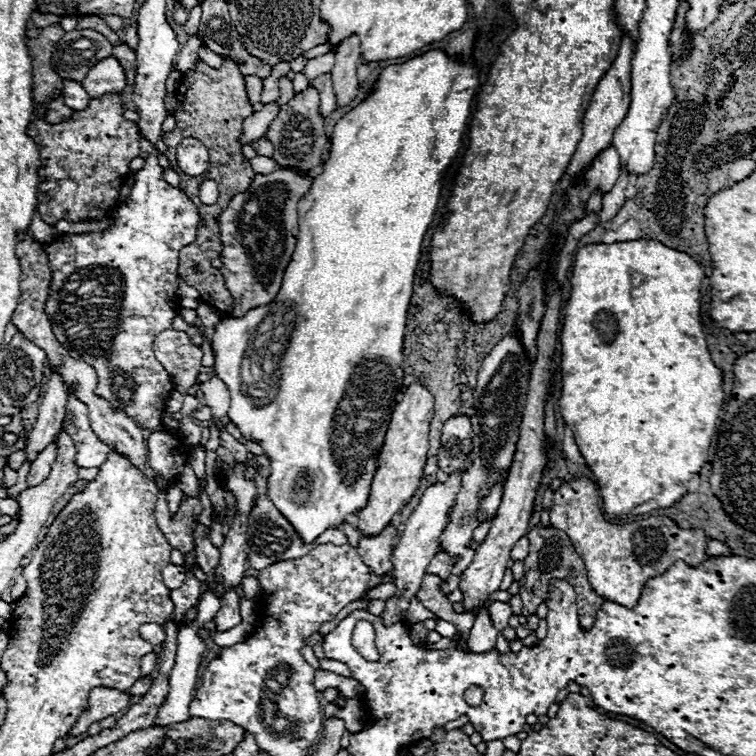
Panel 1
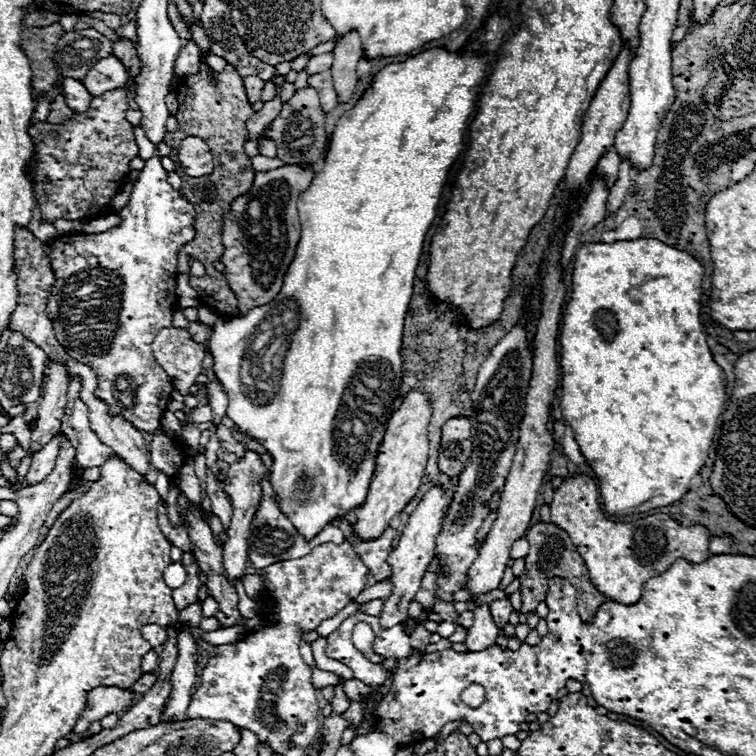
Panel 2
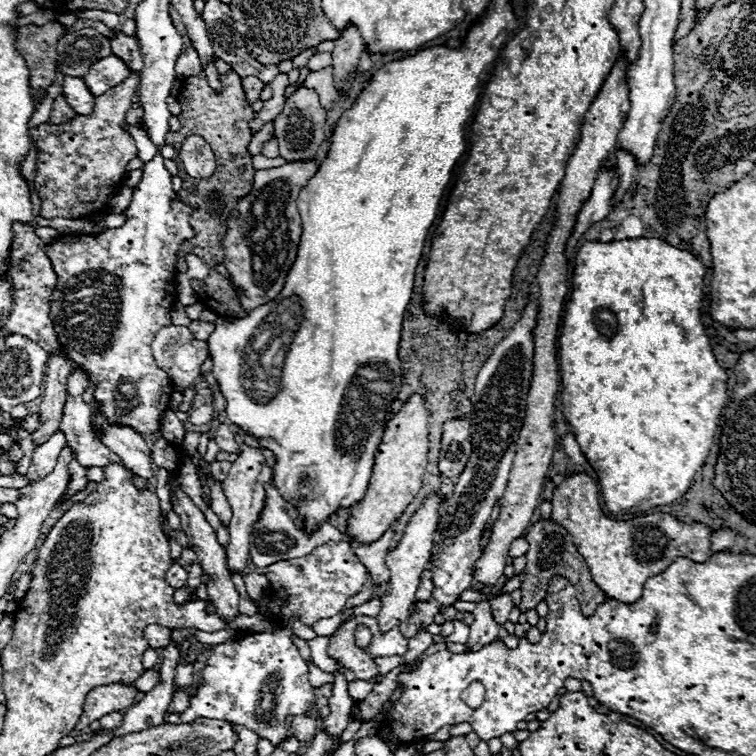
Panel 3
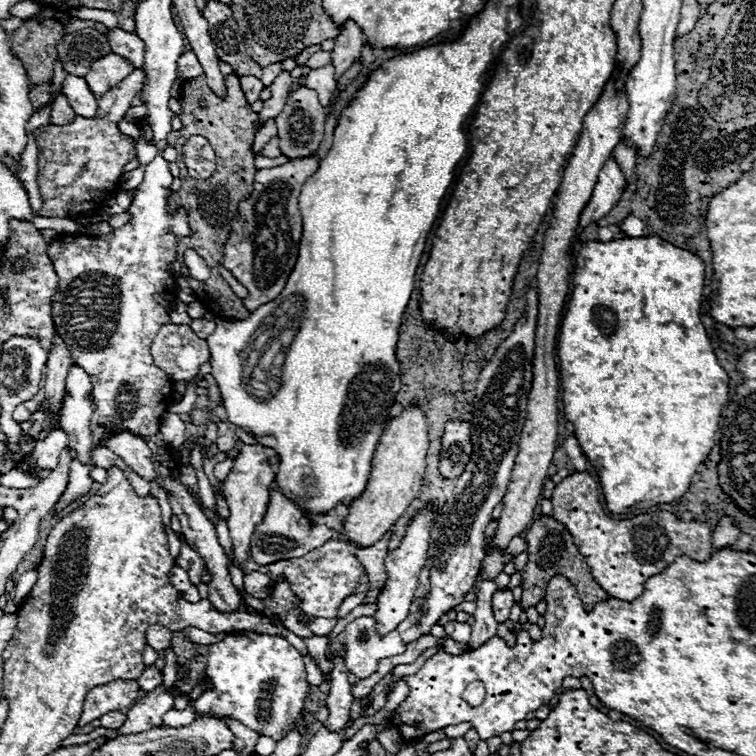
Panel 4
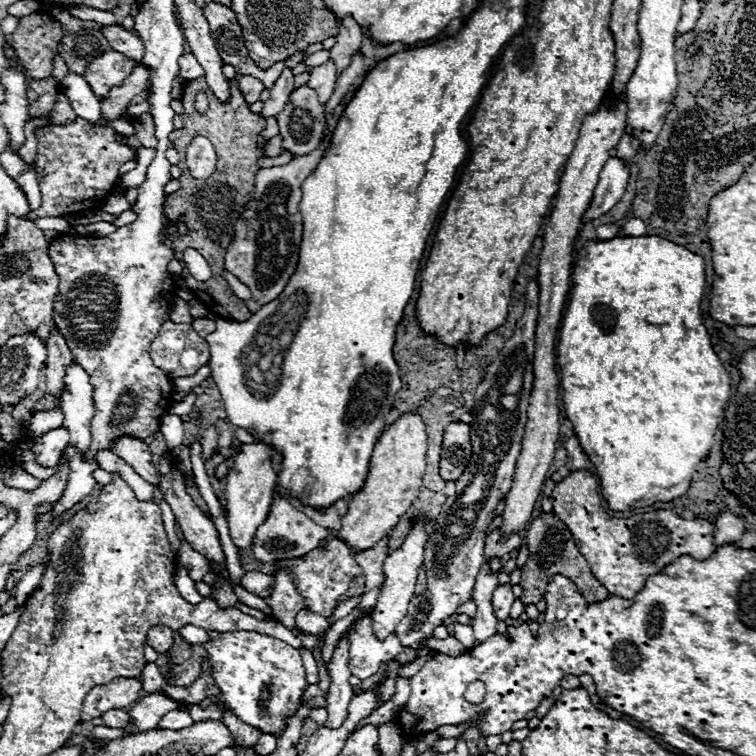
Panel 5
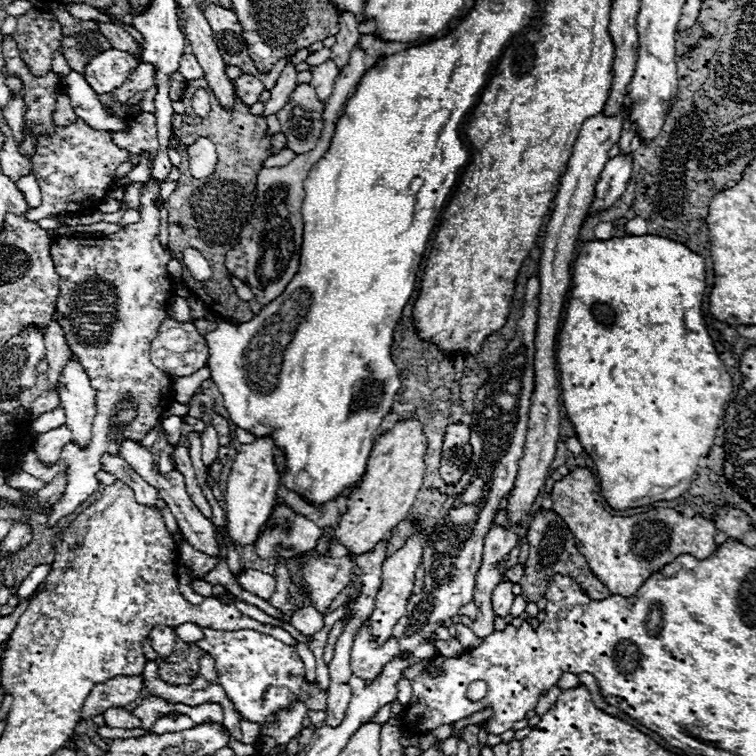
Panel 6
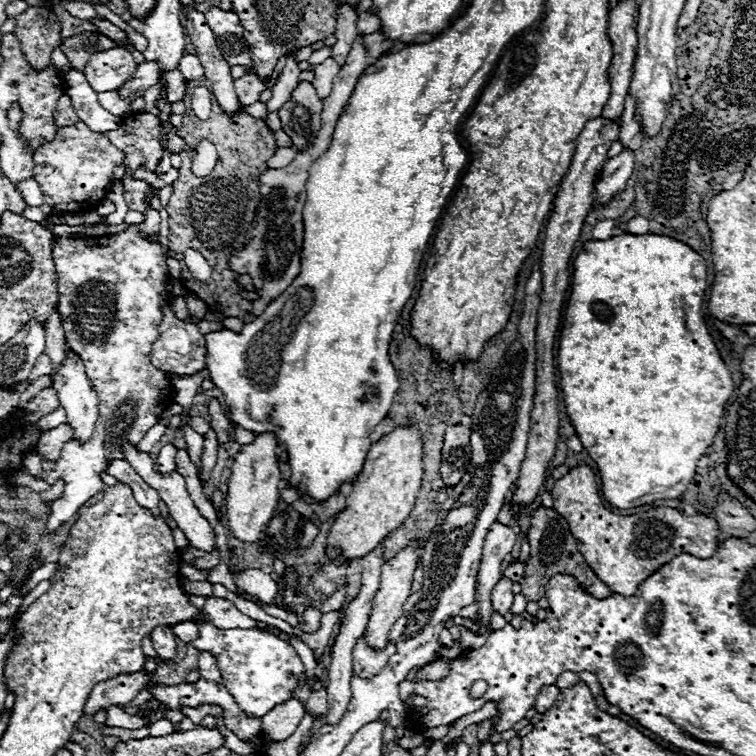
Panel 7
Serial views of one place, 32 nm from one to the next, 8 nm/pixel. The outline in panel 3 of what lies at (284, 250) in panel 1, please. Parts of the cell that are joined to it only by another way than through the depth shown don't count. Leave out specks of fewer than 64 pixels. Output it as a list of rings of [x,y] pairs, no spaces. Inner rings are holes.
[[[288,162],[278,168],[258,170],[254,174],[252,192],[238,200],[232,220],[228,220],[228,232],[224,238],[224,266],[234,284],[244,288],[240,304],[246,312],[274,300],[284,288],[286,276],[296,260],[302,234],[296,198],[316,170],[316,162]]]

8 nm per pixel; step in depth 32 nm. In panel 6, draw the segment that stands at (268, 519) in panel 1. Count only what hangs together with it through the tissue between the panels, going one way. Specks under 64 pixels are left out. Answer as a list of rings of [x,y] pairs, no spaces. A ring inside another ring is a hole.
[[[278,504],[276,510],[272,512],[272,518],[270,522],[266,524],[266,528],[262,530],[260,538],[256,540],[256,552],[262,556],[262,558],[278,558],[278,556],[294,556],[298,552],[306,552],[310,548],[316,546],[316,540],[322,536],[322,528],[316,526],[312,520],[308,520],[306,516],[302,514],[296,514],[288,504]],[[276,520],[280,522],[280,528],[278,530],[270,530],[270,522]]]

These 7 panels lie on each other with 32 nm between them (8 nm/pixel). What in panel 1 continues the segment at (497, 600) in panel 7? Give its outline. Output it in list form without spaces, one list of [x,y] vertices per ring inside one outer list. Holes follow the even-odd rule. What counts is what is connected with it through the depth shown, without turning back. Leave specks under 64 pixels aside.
[[[492,602],[488,606],[488,612],[490,612],[490,620],[494,622],[496,630],[502,632],[506,626],[508,626],[508,618],[512,616],[512,608],[508,602]]]

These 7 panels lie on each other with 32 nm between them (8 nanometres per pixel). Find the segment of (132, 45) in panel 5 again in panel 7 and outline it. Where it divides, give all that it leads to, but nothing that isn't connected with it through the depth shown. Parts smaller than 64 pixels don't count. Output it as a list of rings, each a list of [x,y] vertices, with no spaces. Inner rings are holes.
[[[90,18],[90,22],[98,26],[98,32],[106,34],[108,38],[112,38],[112,40],[116,40],[116,42],[122,42],[124,36],[126,36],[118,26],[114,26],[112,22],[106,22],[104,18]]]

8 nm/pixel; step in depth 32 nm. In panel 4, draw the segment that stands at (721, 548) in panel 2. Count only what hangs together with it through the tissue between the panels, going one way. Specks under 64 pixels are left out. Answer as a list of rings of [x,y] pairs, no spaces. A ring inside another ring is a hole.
[[[722,516],[718,526],[714,528],[714,534],[712,534],[712,544],[714,548],[722,548],[722,546],[732,546],[732,542],[738,540],[740,536],[740,528],[734,524],[734,520],[730,516]]]

